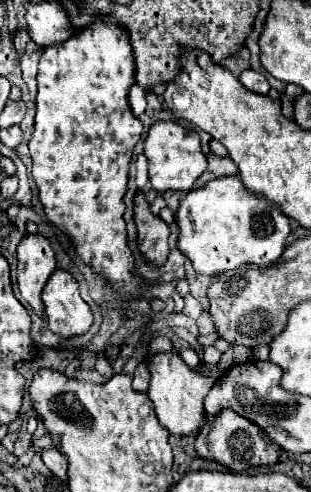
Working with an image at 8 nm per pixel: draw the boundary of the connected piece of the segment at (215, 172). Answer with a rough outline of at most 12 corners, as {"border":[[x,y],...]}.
{"border":[[207,154],[209,166],[199,178],[203,184],[237,174],[231,158]]}

